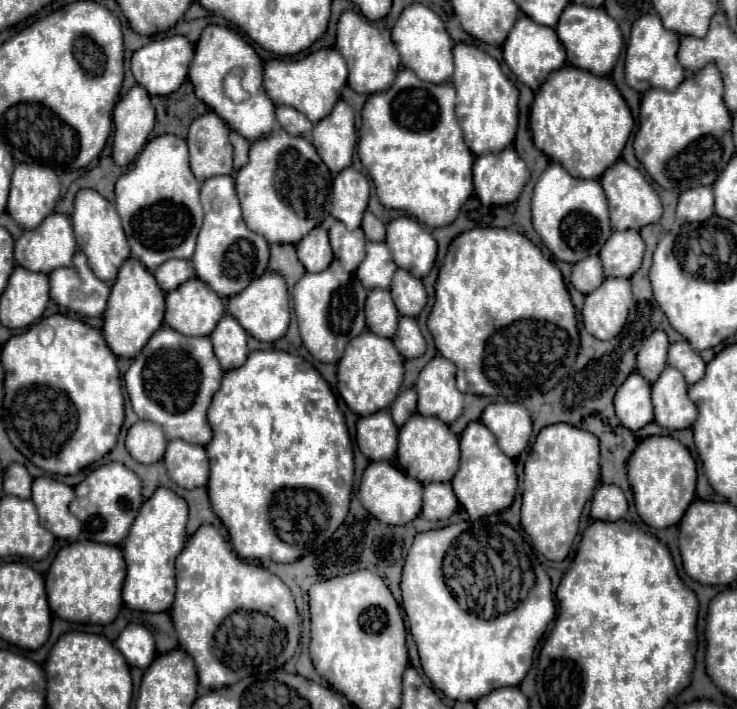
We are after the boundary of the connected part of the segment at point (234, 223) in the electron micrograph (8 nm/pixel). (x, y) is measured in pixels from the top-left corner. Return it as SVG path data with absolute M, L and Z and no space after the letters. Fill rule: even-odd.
M232 176L208 178L202 184L200 198L204 206L204 224L198 234L192 266L196 270L196 276L206 282L220 298L230 298L240 294L252 280L260 278L268 270L270 244L260 234L248 230L242 218Z

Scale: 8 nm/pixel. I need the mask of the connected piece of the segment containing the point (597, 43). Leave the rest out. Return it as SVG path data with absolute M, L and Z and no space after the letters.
M568 4L562 12L562 18L556 26L558 38L562 38L562 44L566 46L568 62L572 66L578 66L582 70L590 70L598 76L608 76L620 56L622 50L622 32L618 24L606 14L604 8L588 8L580 4Z

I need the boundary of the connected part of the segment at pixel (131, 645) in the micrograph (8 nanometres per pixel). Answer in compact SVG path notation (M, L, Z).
M138 624L126 626L114 644L124 654L126 662L136 668L146 670L152 664L152 660L156 658L154 636L144 626L138 626Z

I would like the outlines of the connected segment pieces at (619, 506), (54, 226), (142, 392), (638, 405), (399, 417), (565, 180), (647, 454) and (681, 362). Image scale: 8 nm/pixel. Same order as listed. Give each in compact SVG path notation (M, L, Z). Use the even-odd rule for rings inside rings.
M602 484L592 498L592 508L590 508L590 516L594 520L620 520L624 518L628 512L628 502L624 492L618 486L612 484Z
M50 214L50 216L44 218L44 222L38 228L26 230L16 240L14 258L16 258L16 264L20 264L28 270L50 274L56 268L70 266L74 252L76 252L76 240L74 240L74 230L72 230L70 218L64 216L64 214Z
M162 326L154 338L146 344L146 350L138 354L126 372L126 390L130 394L130 402L138 418L160 424L166 438L182 438L186 442L206 446L212 440L212 428L206 420L208 406L212 396L220 388L224 372L220 368L218 358L214 356L214 348L210 346L210 338L190 338L178 334L176 330ZM188 344L190 344L190 366L188 366Z
M638 372L630 374L626 382L618 388L614 396L614 406L618 420L632 432L644 428L654 420L652 400L650 400L650 382L646 382Z
M414 388L402 390L398 394L398 398L394 400L394 404L390 406L390 414L394 418L394 424L402 426L414 412L416 412L416 392L414 392Z
M552 162L534 186L532 224L550 252L562 262L570 264L576 264L588 256L596 256L612 232L608 202L600 182L574 178L558 162Z
M650 436L638 444L628 462L628 480L640 518L652 528L668 528L682 520L696 492L696 462L686 446L672 436Z
M686 340L670 346L668 364L678 368L684 374L688 384L696 384L704 376L704 368L706 368L706 362L700 358L698 352L694 352L690 348L690 344Z

